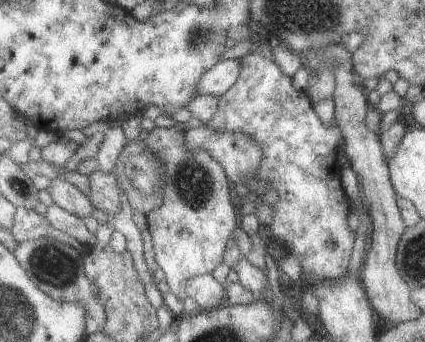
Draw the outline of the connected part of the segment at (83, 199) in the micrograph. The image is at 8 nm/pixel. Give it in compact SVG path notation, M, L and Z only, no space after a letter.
M53 178L47 190L56 206L83 218L93 215L94 207L90 198L80 192L71 179Z

